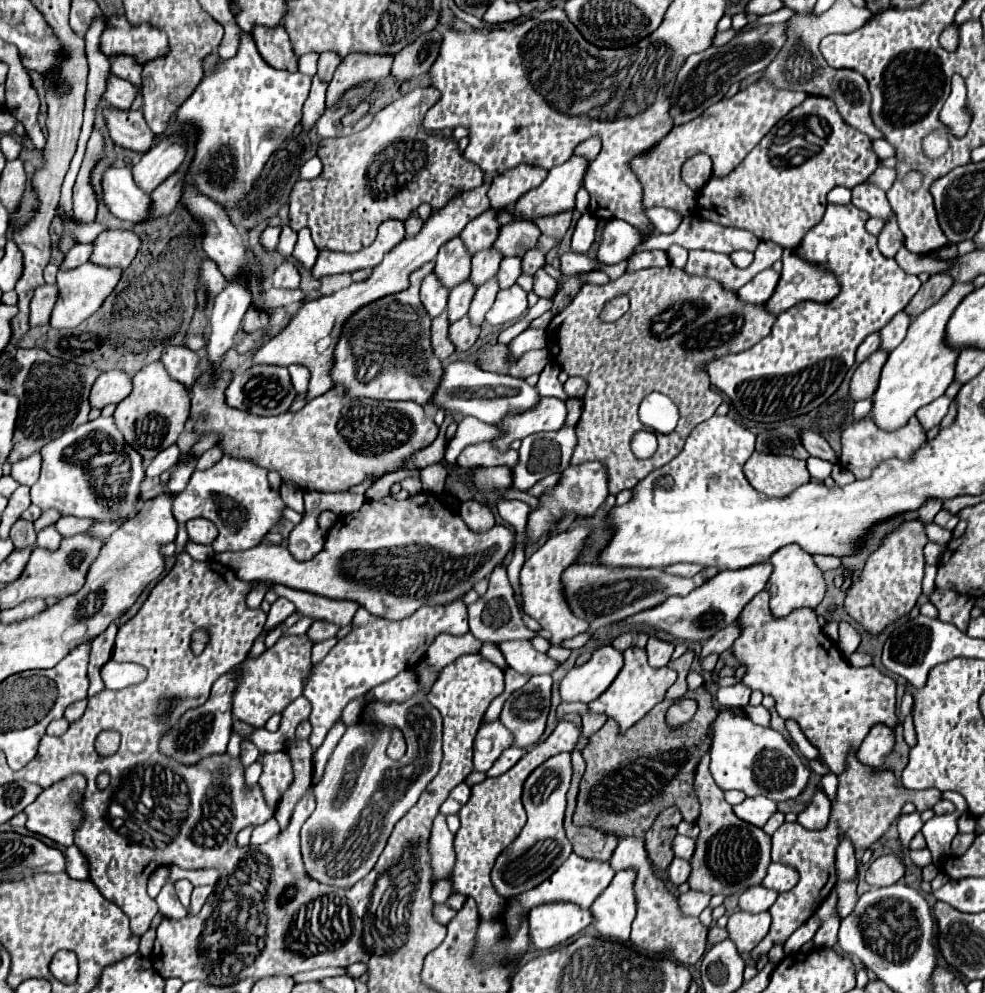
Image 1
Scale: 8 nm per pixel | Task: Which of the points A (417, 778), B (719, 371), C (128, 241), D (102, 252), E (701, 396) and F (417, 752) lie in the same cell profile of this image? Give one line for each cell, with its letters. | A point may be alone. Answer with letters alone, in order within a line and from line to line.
A F
B
C D
E

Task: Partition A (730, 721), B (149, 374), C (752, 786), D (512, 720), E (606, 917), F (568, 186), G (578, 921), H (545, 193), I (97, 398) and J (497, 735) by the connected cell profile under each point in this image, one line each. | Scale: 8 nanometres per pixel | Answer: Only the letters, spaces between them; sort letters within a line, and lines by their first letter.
A C
B
D
E
F H
G
I
J

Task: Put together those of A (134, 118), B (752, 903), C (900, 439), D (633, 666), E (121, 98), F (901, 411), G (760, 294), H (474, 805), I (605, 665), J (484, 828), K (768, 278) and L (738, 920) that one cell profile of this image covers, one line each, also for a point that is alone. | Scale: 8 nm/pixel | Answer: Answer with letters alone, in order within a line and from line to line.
A
B
C
D
E
F
G K
H J
I
L

